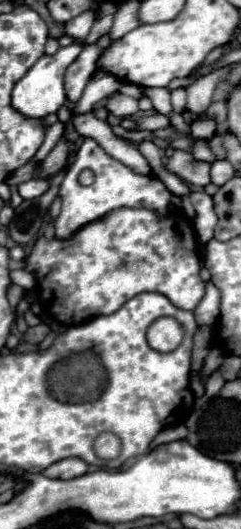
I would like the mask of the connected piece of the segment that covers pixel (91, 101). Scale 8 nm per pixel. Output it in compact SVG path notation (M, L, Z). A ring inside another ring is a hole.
M97 70L97 72L93 74L93 78L87 82L83 96L81 96L79 102L75 104L73 114L91 112L93 106L95 106L99 100L115 94L117 90L119 90L119 80L117 80L117 78L111 78L111 74L103 74L103 70Z

